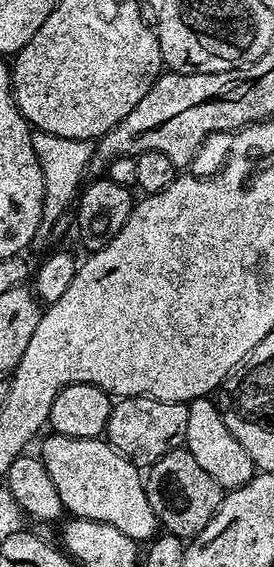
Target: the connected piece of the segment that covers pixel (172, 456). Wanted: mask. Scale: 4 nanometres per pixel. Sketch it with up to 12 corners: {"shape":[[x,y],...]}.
{"shape":[[186,448],[145,474],[166,533],[190,540],[223,502],[223,487]]}

